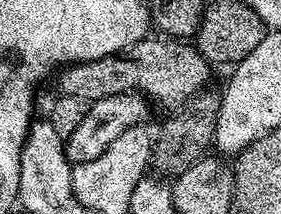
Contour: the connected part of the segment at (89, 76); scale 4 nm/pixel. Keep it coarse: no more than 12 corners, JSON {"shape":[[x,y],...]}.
{"shape":[[176,38],[134,42],[67,65],[63,95],[138,92],[176,110],[213,65]]}

